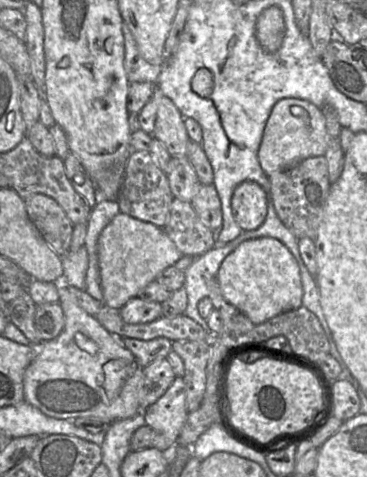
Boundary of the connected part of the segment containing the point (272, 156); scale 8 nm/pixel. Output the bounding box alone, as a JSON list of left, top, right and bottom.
[258,98,327,176]

